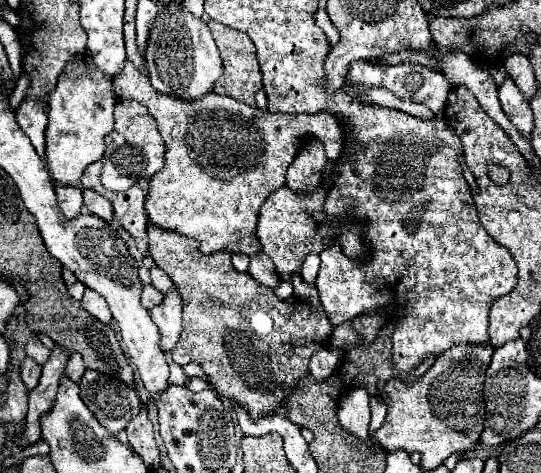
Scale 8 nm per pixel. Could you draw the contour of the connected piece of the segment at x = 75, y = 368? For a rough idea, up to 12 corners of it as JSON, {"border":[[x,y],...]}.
{"border":[[71,354],[65,374],[79,382],[85,374],[85,362]]}

